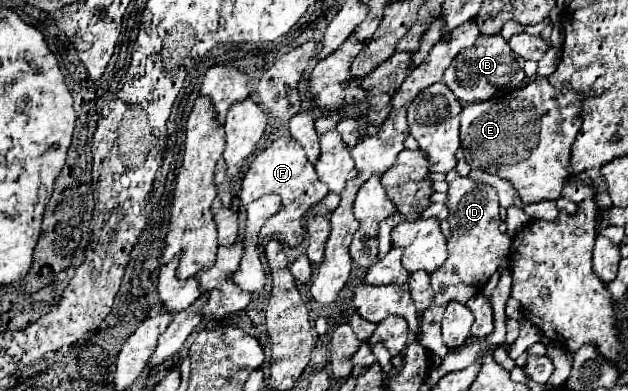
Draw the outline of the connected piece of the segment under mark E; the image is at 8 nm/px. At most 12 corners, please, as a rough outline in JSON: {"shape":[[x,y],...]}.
{"shape":[[546,78],[460,112],[464,160],[558,200],[580,98]]}

